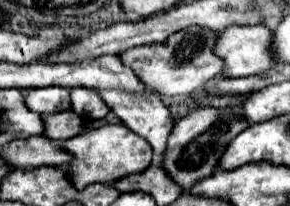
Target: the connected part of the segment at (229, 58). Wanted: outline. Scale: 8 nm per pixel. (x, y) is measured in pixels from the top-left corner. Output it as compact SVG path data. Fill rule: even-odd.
M263 24L257 26L229 26L217 34L215 40L215 54L223 58L225 66L221 70L221 76L225 78L243 78L261 74L269 68L273 68L273 56L271 56L271 30Z

